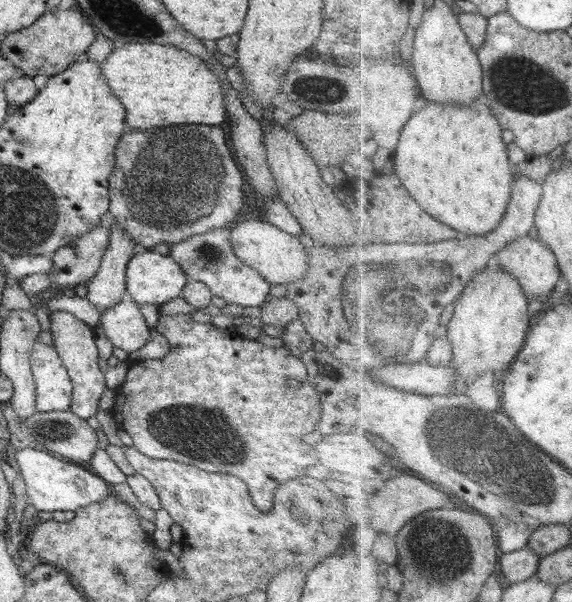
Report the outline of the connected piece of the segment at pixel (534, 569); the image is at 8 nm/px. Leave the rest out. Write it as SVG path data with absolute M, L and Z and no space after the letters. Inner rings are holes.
M527 545L521 551L501 554L500 566L507 585L518 584L537 577L543 557Z

